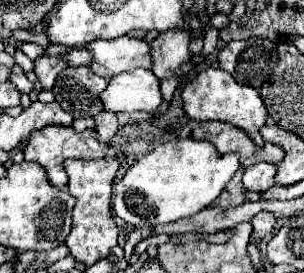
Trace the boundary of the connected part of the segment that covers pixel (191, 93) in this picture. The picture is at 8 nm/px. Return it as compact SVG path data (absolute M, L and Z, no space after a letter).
M205 69L201 71L195 79L187 83L183 89L183 109L185 113L195 119L195 121L227 121L239 129L243 129L255 145L263 147L265 141L259 135L259 129L267 121L267 111L261 101L261 95L249 87L249 85L239 85L227 71L223 69Z

